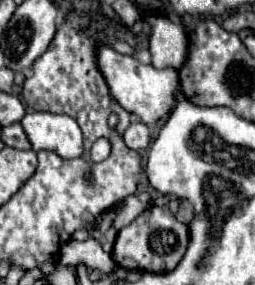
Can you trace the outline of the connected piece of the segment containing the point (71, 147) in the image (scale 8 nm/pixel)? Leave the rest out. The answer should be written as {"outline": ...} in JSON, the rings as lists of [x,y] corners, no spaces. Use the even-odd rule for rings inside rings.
{"outline":[[[26,113],[20,121],[34,151],[54,151],[72,159],[82,155],[82,131],[70,115],[62,113]]]}

